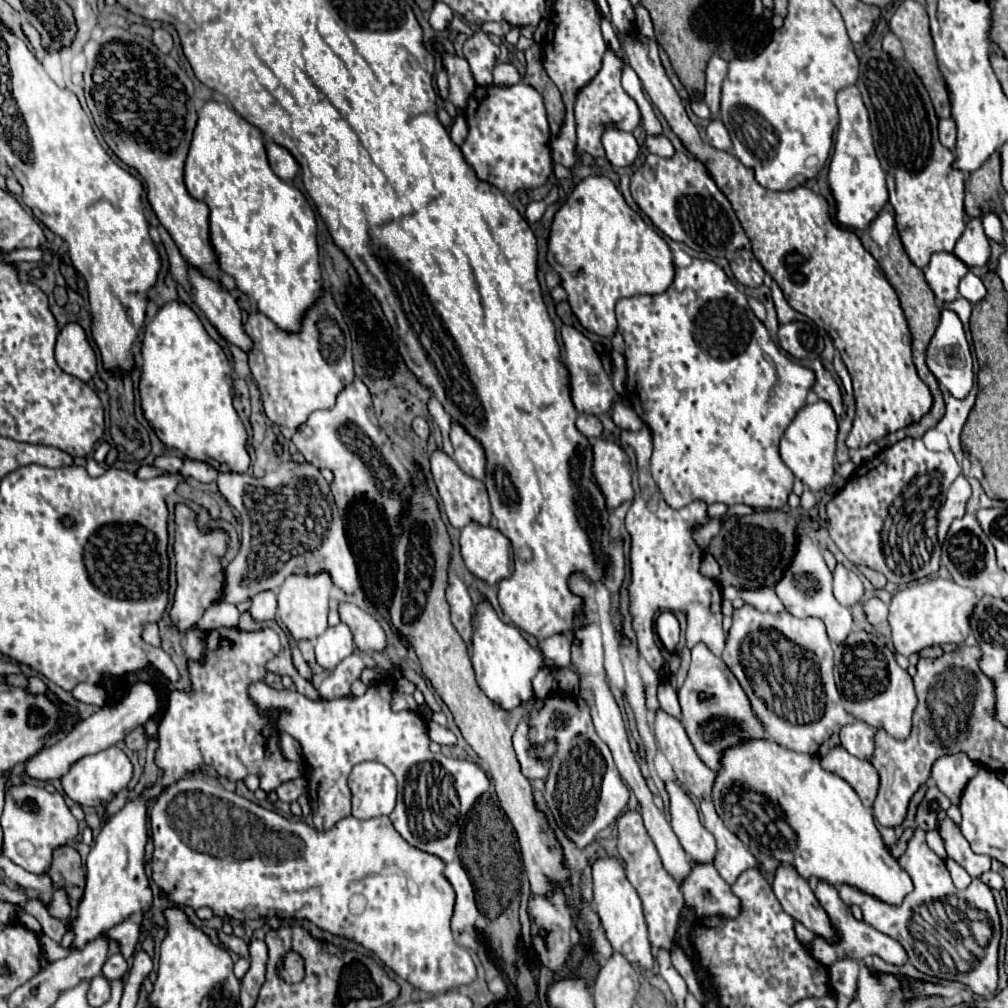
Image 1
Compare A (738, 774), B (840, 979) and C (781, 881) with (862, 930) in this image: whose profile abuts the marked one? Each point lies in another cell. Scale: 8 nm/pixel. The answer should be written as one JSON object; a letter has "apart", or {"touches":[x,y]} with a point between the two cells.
{"A":{"touches":[826,883]},"B":{"touches":[843,957]},"C":{"touches":[829,920]}}

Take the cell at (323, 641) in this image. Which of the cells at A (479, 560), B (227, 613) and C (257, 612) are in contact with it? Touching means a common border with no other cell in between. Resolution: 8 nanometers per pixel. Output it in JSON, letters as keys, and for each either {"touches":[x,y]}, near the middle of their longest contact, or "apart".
{"A":"apart","B":"apart","C":"apart"}

